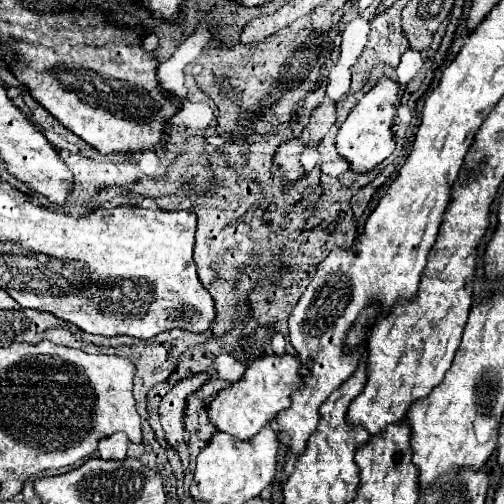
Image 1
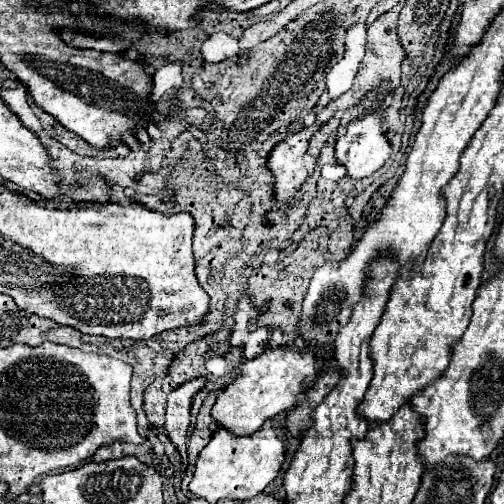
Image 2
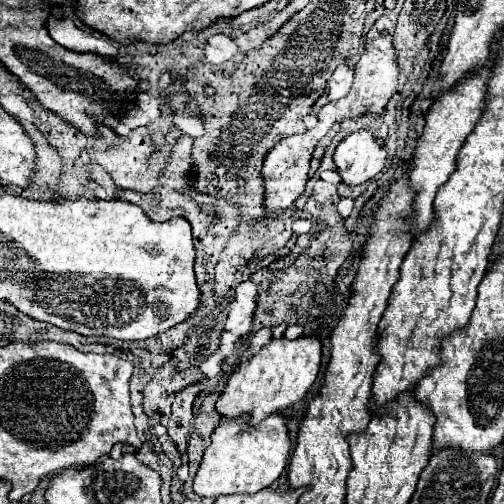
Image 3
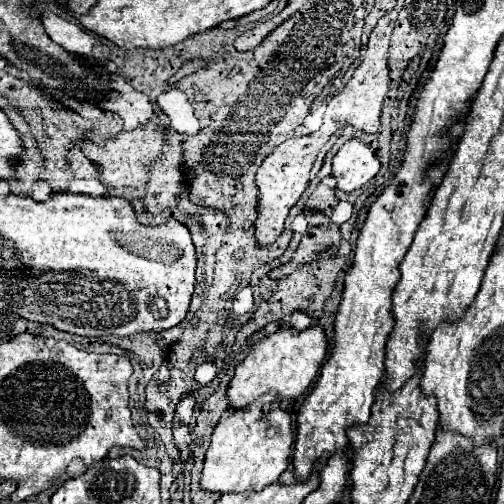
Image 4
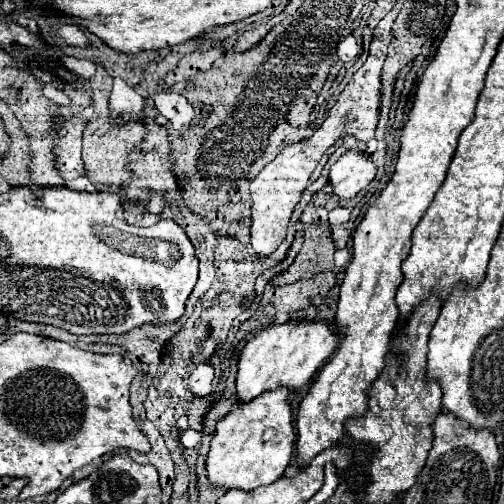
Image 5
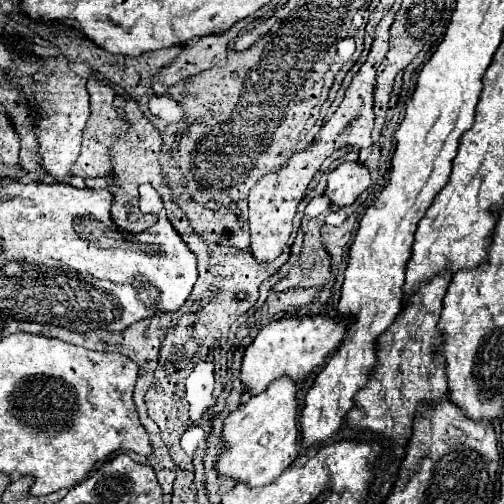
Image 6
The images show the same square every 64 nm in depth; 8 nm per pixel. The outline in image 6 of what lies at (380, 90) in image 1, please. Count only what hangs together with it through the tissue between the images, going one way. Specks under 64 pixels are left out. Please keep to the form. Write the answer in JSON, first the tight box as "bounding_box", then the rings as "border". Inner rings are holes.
{"bounding_box":[326,162,370,208],"border":[[[342,162],[338,168],[330,170],[326,196],[336,208],[346,208],[356,202],[356,198],[370,186],[370,172],[360,162]]]}

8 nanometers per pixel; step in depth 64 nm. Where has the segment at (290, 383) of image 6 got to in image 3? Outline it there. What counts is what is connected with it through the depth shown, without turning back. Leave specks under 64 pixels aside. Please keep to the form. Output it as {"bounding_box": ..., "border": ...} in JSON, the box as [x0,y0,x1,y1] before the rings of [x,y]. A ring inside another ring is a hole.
{"bounding_box":[194,414,290,496],"border":[[[270,414],[258,426],[248,422],[248,416],[234,420],[222,420],[212,434],[212,444],[206,448],[202,464],[194,480],[194,492],[198,496],[228,496],[228,494],[256,494],[262,488],[268,488],[284,472],[290,456],[290,438],[288,426],[282,414]]]}

